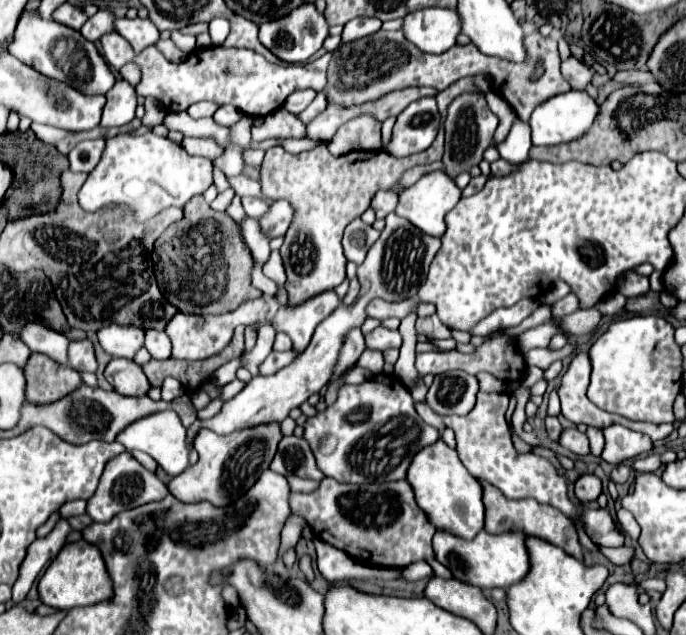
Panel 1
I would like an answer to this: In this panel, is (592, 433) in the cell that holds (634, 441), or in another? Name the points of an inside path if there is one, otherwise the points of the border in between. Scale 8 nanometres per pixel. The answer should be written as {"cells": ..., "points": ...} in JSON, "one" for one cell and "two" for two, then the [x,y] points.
{"cells":"two","points":[[599,458],[603,453],[605,445],[603,429]]}

